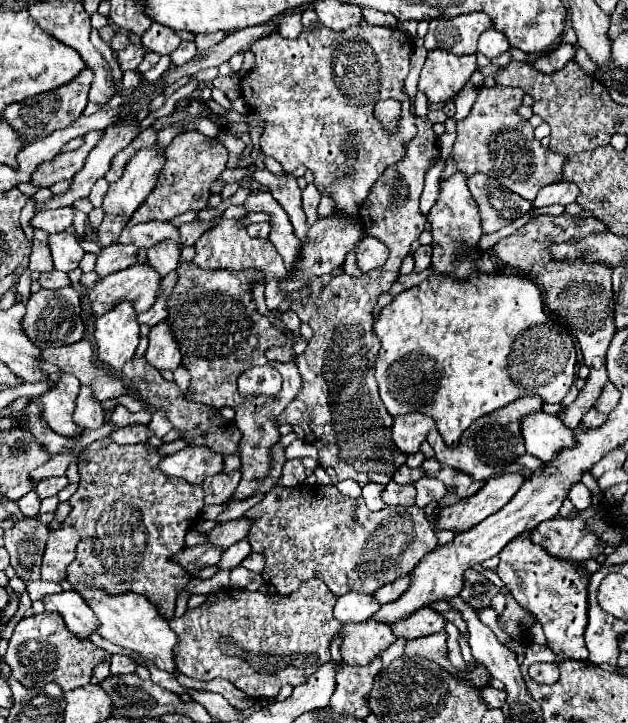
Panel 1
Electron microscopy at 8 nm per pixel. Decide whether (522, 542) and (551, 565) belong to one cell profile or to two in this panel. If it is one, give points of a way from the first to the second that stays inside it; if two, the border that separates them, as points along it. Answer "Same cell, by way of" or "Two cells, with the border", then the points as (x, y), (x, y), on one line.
Same cell, by way of (533, 558)

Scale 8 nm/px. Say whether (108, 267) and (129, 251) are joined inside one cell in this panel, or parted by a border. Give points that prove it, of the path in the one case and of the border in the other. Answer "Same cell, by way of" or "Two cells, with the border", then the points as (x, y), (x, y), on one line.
Same cell, by way of (107, 259)

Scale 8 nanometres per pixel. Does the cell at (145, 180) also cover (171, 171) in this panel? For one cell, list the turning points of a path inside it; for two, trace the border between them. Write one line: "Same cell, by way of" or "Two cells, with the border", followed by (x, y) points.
Two cells, with the border (131, 217), (156, 187), (156, 182), (158, 182), (158, 176), (160, 176), (165, 160), (165, 149)

